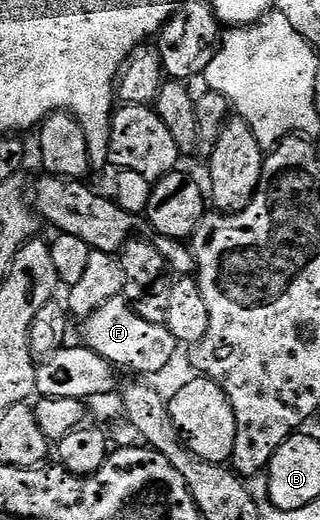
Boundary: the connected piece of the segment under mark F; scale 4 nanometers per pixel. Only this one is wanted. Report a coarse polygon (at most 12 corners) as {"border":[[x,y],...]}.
{"border":[[126,301],[85,315],[82,338],[115,368],[158,374],[178,341]]}

